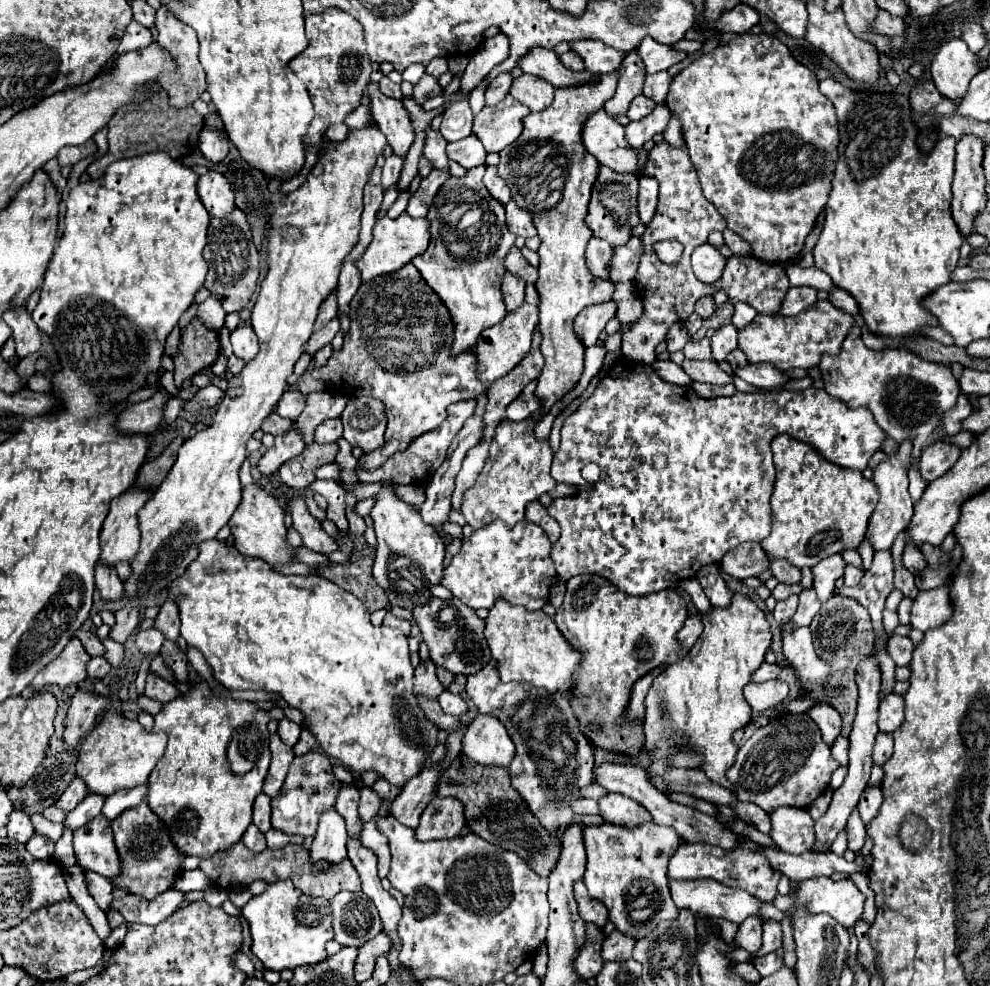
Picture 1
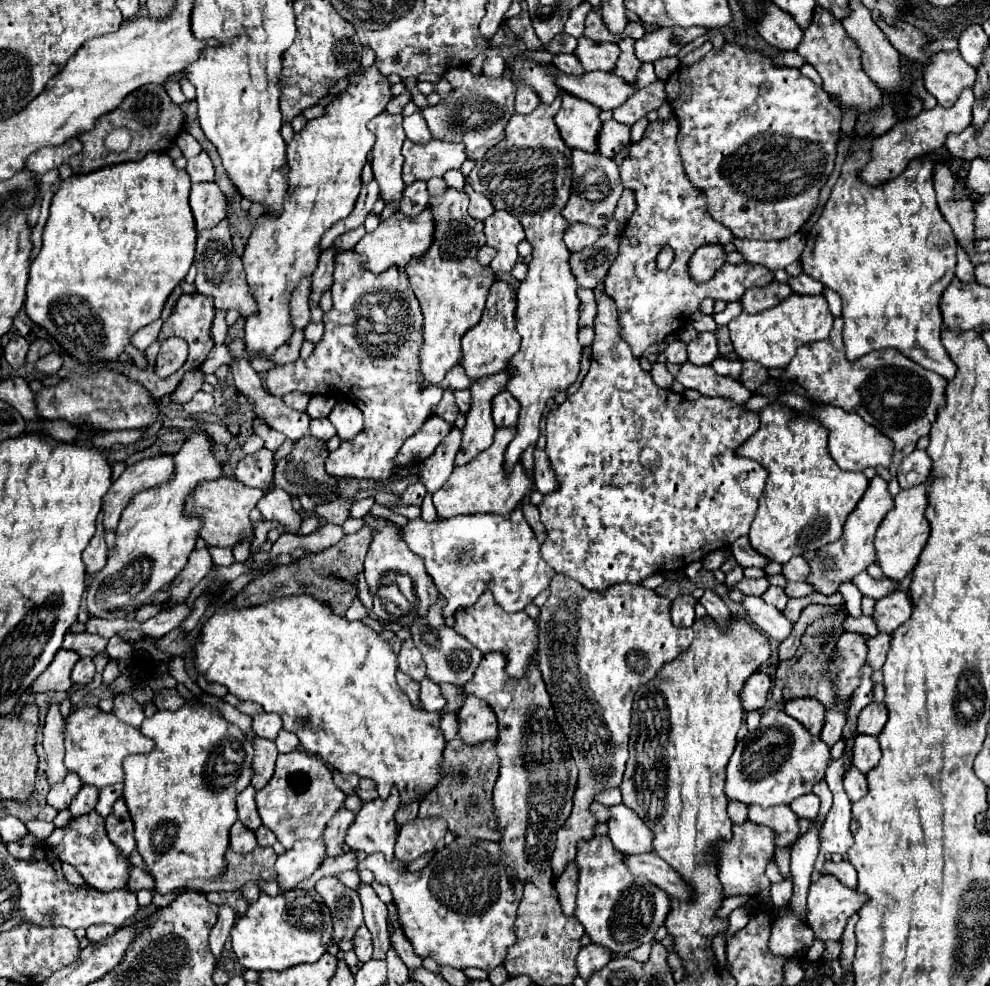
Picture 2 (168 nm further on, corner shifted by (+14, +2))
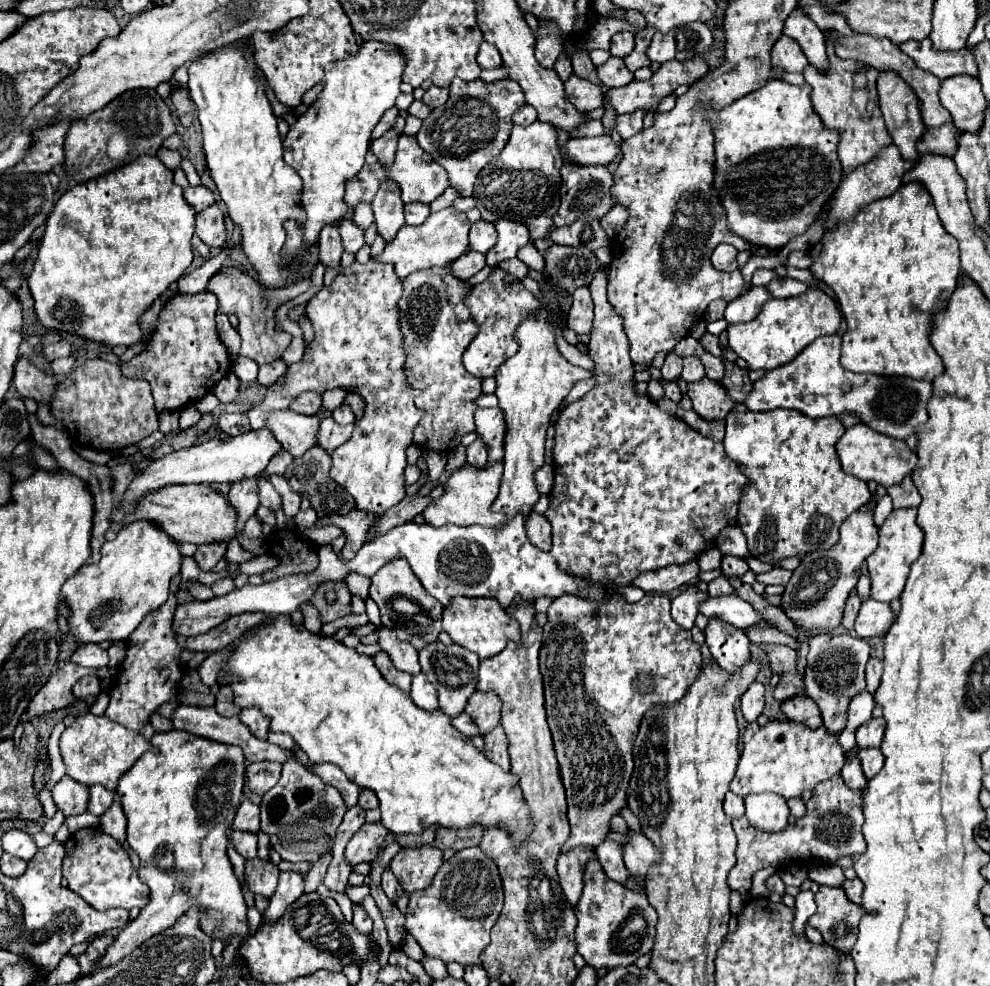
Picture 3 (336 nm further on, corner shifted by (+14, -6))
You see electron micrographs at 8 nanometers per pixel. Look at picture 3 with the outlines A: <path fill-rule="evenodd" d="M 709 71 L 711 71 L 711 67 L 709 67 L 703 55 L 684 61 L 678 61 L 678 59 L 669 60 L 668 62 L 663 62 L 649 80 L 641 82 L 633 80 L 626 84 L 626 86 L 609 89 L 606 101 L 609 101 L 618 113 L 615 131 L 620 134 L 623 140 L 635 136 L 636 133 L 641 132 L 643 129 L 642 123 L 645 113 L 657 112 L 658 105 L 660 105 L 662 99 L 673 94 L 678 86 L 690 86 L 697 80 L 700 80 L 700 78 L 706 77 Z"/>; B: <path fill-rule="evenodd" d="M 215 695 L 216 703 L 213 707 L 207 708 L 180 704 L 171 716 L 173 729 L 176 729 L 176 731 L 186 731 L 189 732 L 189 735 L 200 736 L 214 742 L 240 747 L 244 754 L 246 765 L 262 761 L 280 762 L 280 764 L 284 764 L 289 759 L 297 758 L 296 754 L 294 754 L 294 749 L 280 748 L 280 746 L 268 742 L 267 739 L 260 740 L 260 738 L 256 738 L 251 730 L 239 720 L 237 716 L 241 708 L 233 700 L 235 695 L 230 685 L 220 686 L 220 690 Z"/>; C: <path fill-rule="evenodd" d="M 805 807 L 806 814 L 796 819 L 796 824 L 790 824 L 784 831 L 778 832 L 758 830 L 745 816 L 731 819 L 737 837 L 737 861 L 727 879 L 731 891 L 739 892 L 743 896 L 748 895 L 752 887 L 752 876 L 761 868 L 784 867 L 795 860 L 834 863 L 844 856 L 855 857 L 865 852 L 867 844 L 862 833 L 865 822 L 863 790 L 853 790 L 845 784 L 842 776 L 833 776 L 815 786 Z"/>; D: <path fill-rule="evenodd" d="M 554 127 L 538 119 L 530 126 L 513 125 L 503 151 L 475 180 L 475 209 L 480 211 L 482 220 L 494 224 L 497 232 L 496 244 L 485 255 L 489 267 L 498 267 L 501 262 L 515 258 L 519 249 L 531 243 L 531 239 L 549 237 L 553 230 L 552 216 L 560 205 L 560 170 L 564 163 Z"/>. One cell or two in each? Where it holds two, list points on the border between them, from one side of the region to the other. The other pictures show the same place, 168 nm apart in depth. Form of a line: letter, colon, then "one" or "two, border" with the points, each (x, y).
A: two, border (644, 113), (641, 109), (636, 109), (618, 115)
B: two, border (213, 706), (221, 715), (236, 717)
C: one
D: two, border (493, 223), (499, 217), (521, 222), (527, 228), (531, 238)

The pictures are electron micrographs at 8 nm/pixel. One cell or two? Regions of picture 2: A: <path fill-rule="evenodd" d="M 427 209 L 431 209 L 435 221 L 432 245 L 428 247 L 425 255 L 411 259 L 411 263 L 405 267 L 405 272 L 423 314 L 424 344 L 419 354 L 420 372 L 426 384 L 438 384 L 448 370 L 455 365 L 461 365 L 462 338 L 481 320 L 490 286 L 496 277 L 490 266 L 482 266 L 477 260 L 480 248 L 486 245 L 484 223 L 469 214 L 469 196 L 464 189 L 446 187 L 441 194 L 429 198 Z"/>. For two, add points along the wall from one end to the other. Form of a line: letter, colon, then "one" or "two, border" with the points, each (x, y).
A: one

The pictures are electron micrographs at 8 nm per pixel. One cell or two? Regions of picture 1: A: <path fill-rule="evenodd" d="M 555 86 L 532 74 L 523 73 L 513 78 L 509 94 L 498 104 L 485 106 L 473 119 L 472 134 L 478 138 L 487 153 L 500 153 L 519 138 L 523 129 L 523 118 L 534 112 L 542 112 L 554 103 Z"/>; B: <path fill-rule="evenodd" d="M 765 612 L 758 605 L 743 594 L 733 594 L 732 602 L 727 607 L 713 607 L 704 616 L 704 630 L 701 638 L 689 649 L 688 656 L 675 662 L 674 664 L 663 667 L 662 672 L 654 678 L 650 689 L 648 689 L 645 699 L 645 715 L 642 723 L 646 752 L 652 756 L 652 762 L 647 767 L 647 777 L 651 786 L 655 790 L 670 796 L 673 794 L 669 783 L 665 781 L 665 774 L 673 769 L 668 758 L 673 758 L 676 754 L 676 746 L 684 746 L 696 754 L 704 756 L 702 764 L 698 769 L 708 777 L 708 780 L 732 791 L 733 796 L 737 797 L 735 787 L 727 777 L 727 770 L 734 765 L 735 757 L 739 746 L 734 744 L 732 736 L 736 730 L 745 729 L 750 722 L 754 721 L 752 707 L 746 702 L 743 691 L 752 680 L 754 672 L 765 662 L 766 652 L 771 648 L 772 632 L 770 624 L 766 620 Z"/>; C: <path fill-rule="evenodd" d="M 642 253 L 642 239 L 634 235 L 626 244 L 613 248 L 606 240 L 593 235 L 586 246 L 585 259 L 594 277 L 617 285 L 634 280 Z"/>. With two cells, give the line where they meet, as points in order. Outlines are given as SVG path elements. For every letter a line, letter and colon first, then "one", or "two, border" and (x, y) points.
A: two, border (509, 93), (521, 102), (531, 112)
B: one
C: two, border (612, 248), (606, 270), (610, 280)

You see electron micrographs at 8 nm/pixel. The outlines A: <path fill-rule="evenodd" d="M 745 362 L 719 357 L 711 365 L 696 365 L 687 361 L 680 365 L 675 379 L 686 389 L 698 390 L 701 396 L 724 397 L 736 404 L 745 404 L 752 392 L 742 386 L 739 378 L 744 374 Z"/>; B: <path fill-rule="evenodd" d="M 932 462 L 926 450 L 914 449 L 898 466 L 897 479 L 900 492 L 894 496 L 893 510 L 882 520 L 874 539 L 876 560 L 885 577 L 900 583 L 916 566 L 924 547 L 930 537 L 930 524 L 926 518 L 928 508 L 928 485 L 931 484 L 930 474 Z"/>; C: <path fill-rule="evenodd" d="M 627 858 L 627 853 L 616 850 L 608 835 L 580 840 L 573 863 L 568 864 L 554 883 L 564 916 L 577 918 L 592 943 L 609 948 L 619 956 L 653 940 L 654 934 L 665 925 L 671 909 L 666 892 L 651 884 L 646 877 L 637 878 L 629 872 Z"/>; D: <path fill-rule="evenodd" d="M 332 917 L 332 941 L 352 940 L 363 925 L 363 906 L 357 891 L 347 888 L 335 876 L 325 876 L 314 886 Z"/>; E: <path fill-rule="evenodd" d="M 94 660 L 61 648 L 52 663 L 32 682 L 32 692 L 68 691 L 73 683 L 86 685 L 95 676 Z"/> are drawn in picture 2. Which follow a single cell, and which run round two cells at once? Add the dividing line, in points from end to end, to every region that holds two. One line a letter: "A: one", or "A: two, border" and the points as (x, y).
A: two, border (711, 365), (716, 372), (738, 381)
B: two, border (929, 479), (914, 485), (900, 489)
C: two, border (574, 862), (577, 872), (575, 910), (573, 912), (575, 916)
D: one
E: two, border (81, 657), (71, 670), (70, 678), (72, 683)

